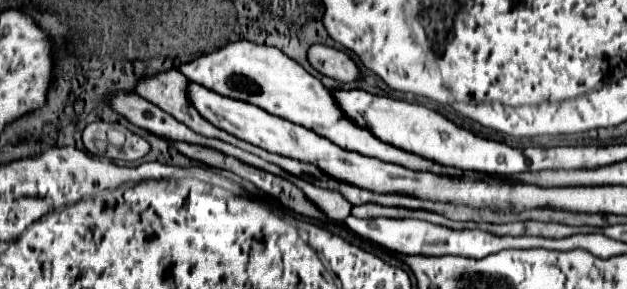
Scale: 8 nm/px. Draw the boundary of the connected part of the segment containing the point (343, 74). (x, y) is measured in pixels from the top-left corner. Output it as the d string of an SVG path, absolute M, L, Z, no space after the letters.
M313 45L307 51L309 63L323 75L341 81L341 83L351 83L359 79L359 69L357 65L349 59L347 53L327 47L327 45Z

